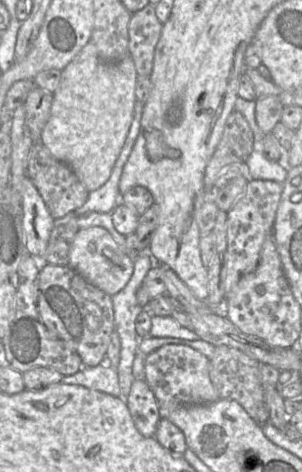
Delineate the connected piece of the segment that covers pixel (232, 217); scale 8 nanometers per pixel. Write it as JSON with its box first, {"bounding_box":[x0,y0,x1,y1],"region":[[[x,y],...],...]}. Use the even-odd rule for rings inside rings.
{"bounding_box":[224,179,283,297],"region":[[[249,179],[244,193],[227,212],[227,249],[224,255],[226,279],[225,297],[240,279],[258,266],[265,239],[273,235],[276,212],[283,184],[271,180]]]}

